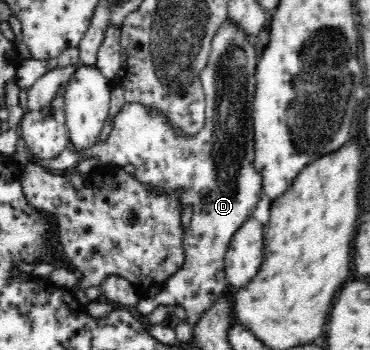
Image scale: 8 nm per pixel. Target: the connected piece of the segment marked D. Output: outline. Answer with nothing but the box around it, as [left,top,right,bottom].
[28,16,261,324]

